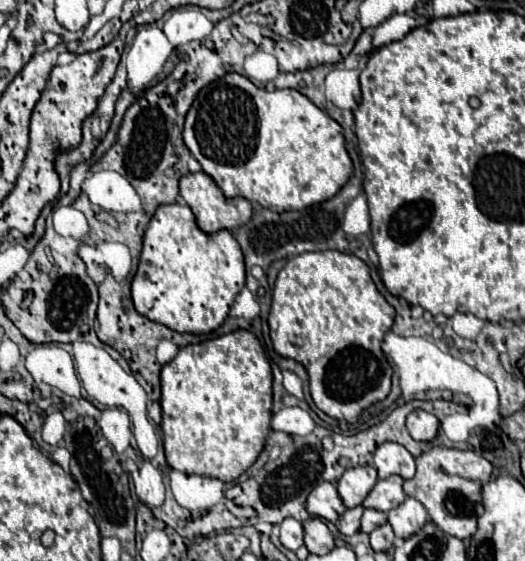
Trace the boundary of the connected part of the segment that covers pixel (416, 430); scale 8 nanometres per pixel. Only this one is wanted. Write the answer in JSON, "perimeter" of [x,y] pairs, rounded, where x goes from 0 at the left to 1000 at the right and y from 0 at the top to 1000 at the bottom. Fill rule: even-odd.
{"perimeter":[[[785,731],[773,745],[777,770],[789,784],[823,784],[834,770],[834,745],[811,731]]]}

